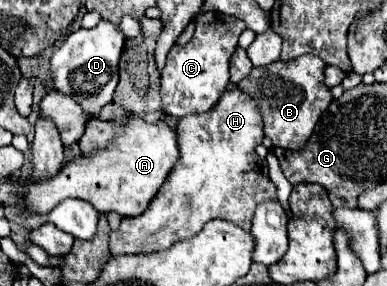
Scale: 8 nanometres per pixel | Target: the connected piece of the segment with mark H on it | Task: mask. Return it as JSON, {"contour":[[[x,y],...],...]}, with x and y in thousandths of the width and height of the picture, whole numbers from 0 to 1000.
{"contour":[[[620,308],[584,315],[579,336],[568,336],[568,350],[553,364],[553,378],[527,399],[496,399],[496,406],[460,413],[450,455],[460,476],[465,552],[455,559],[444,601],[434,608],[424,650],[413,657],[413,671],[403,678],[403,699],[393,699],[382,734],[351,762],[315,762],[310,797],[284,818],[289,895],[429,874],[450,846],[501,825],[506,811],[522,804],[522,790],[537,769],[553,769],[553,762],[589,769],[610,790],[620,790],[625,804],[646,811],[646,783],[651,783],[661,720],[682,699],[718,699],[713,650],[693,622],[693,573],[682,552],[661,545],[661,531],[656,531],[656,510],[667,510],[682,483],[677,441],[682,441],[682,427],[677,427],[672,385],[661,378],[661,357],[651,343],[641,343],[641,329],[625,322]]]}

